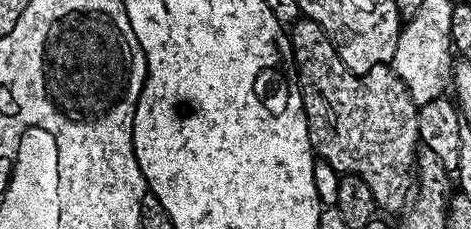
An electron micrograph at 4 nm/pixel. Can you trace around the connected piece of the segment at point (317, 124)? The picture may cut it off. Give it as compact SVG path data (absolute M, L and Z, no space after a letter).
M305 16L299 17L298 21L289 27L288 33L290 35L290 51L294 53L294 68L298 80L298 87L302 93L302 107L306 113L306 119L308 120L310 142L314 146L315 155L317 155L319 159L326 161L339 175L360 175L364 180L364 184L368 184L368 188L372 188L372 196L376 196L376 204L378 205L379 211L385 212L385 210L398 209L398 211L401 211L403 207L407 205L408 199L411 197L412 191L416 186L416 159L420 149L420 143L418 141L419 106L414 103L412 96L408 96L408 88L404 88L404 80L400 80L400 76L396 76L389 65L372 68L367 74L354 74L342 63L340 56L336 52L336 48L330 43L328 36L320 28L320 24L316 24L311 18Z

